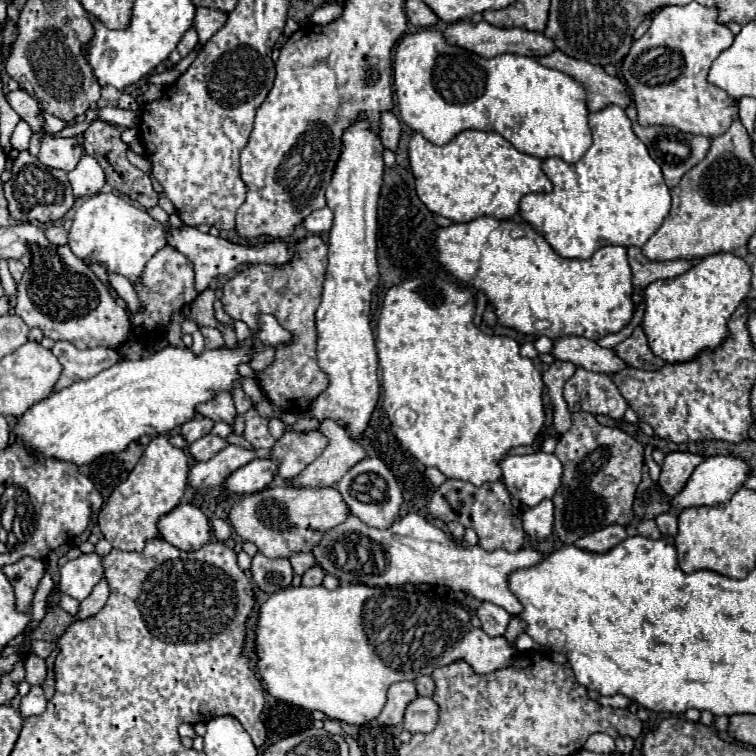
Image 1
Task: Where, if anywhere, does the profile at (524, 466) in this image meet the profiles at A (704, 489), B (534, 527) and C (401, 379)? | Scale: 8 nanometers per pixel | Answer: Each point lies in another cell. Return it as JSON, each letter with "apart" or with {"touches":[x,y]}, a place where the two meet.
{"A":"apart","B":{"touches":[541,501]},"C":{"touches":[501,466]}}

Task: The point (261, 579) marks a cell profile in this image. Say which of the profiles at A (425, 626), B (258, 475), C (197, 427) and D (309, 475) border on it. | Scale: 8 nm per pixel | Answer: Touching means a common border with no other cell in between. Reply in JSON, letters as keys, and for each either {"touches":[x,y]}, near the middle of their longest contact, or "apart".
{"A":{"touches":[279,590]},"B":"apart","C":"apart","D":"apart"}

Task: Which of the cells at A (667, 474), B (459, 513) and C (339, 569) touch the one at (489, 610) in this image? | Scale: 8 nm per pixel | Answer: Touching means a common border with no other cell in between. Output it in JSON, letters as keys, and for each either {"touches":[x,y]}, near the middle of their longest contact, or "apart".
{"A":"apart","B":"apart","C":{"touches":[499,607]}}

